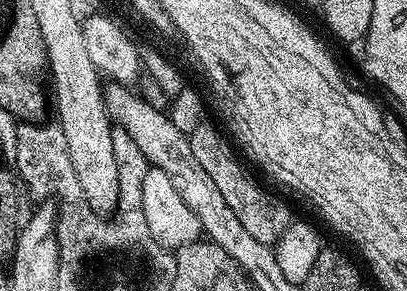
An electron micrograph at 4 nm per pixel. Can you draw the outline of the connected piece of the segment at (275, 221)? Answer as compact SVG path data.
M211 121L197 125L197 129L193 129L189 138L193 157L197 157L197 165L201 165L205 173L209 173L209 178L216 183L221 197L225 197L229 209L233 209L237 221L241 221L241 225L245 225L245 230L251 236L257 237L257 241L274 245L293 221L290 209L281 200L274 199L257 180L247 176L247 171L239 164L234 149L227 144L226 137L211 124Z

